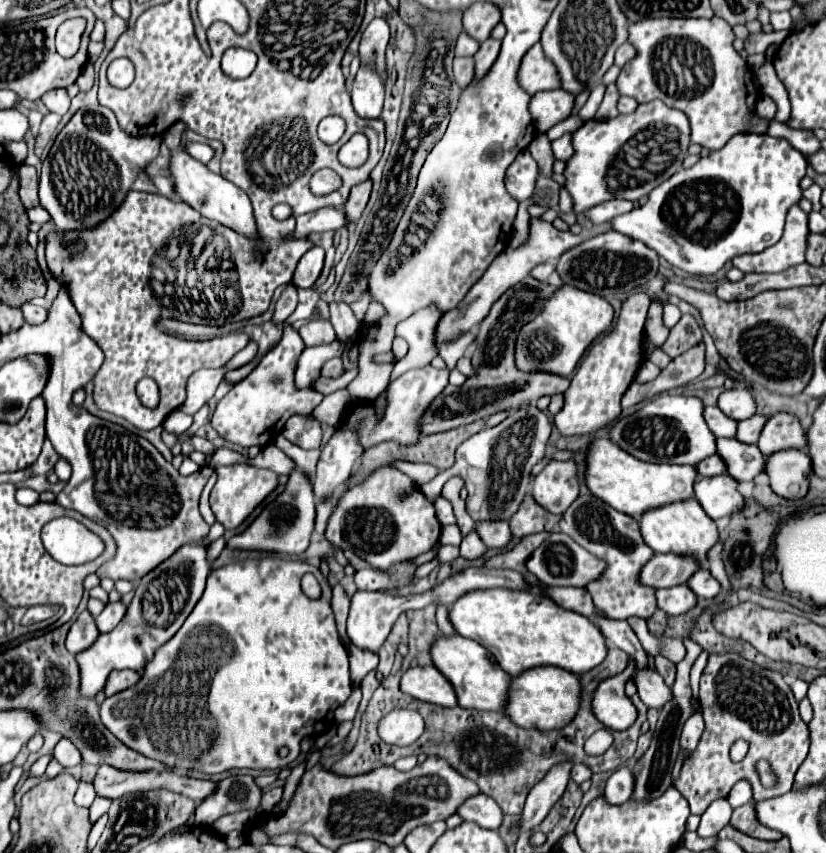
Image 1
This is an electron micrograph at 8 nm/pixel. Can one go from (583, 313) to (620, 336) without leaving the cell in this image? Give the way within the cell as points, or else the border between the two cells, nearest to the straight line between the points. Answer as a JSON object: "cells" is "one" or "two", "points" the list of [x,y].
{"cells":"two","points":[[571,377],[580,360],[589,350],[589,347],[601,335],[606,335],[613,329],[616,319]]}

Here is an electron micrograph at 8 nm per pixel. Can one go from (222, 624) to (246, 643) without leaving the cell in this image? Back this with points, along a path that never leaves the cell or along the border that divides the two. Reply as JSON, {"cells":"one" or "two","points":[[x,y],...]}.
{"cells":"one","points":[[233,633]]}

